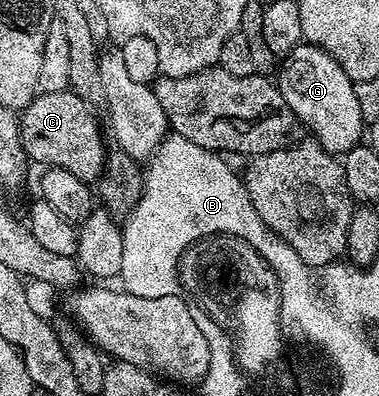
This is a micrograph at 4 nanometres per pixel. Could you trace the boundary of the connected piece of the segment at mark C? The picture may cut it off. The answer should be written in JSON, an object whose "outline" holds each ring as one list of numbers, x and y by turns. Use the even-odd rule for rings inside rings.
{"outline":[[39,92,19,116,19,133,28,161,47,168,69,170,77,178,98,181,103,173,108,149,103,148,103,132,95,121,96,113,76,92]]}

